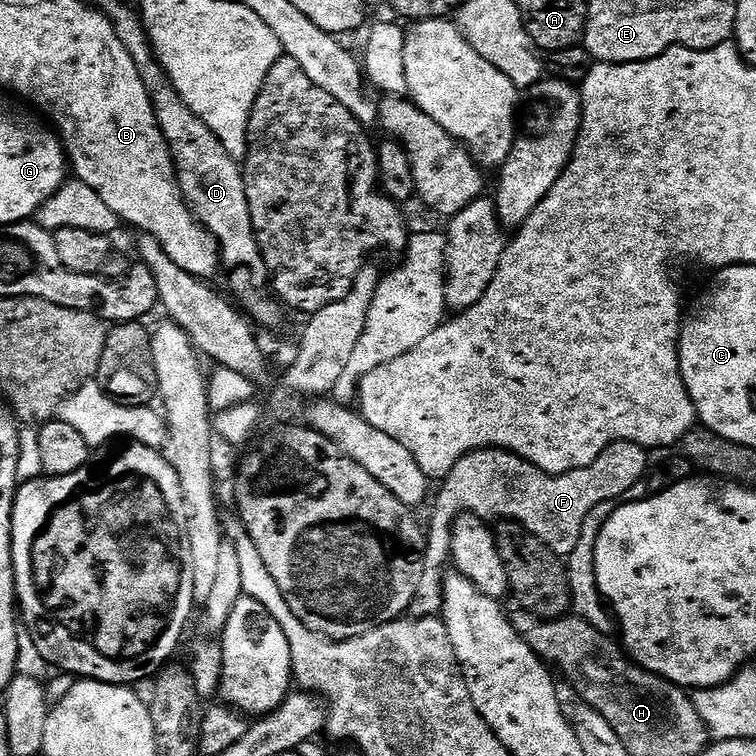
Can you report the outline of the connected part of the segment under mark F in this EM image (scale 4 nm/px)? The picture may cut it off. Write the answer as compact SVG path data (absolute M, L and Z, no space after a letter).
M614 442L606 446L606 450L590 462L590 466L570 470L561 476L548 476L538 470L538 466L500 448L479 448L463 456L439 485L441 488L436 496L436 509L432 512L432 525L426 528L424 569L412 600L411 615L434 616L444 605L443 582L452 554L452 523L457 516L467 514L479 516L485 522L501 520L518 523L555 556L566 558L578 546L582 526L586 518L597 511L595 508L619 501L624 498L619 496L626 495L639 480L641 483L645 479L650 468L648 456L649 449L634 442Z

